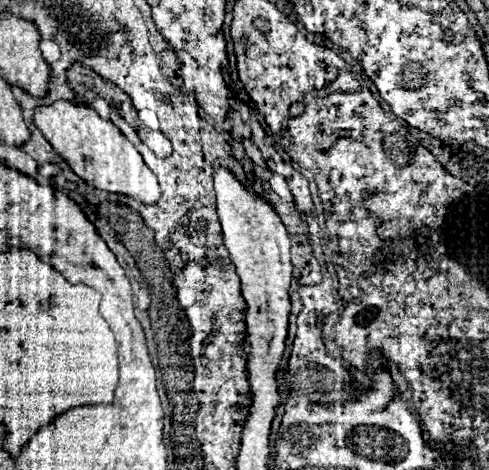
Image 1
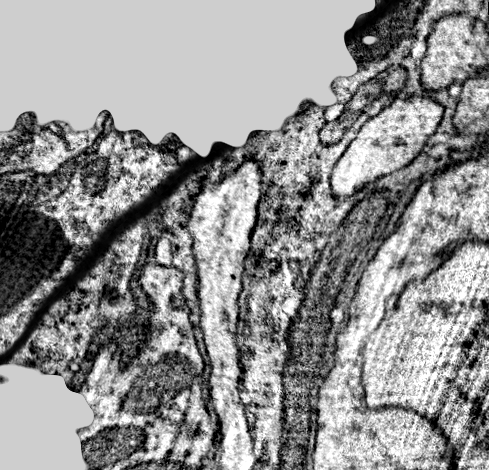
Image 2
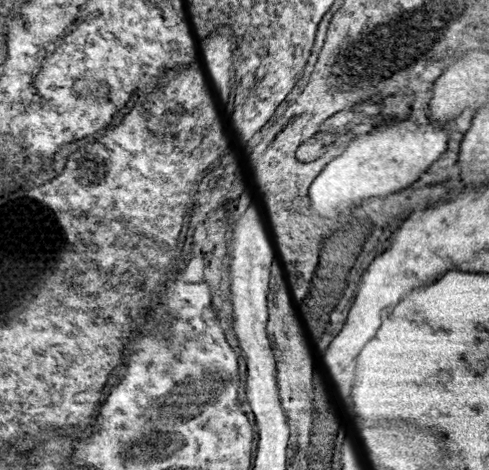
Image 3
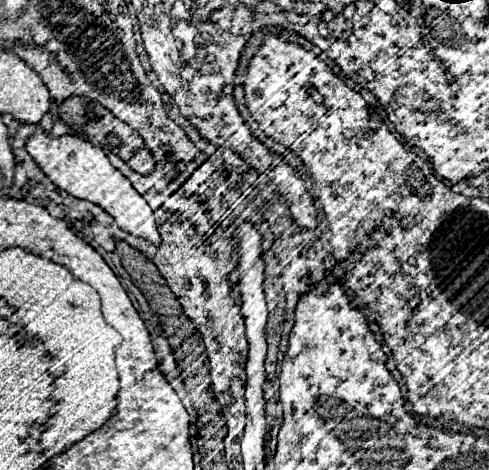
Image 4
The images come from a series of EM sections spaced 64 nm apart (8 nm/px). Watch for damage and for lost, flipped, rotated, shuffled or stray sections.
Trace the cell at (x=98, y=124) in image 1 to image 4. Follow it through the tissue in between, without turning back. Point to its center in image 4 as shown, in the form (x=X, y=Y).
(x=80, y=169)

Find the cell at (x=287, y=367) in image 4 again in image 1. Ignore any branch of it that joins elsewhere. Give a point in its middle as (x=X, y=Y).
(x=345, y=454)

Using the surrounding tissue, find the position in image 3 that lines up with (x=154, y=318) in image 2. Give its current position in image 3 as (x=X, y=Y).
(x=188, y=329)

